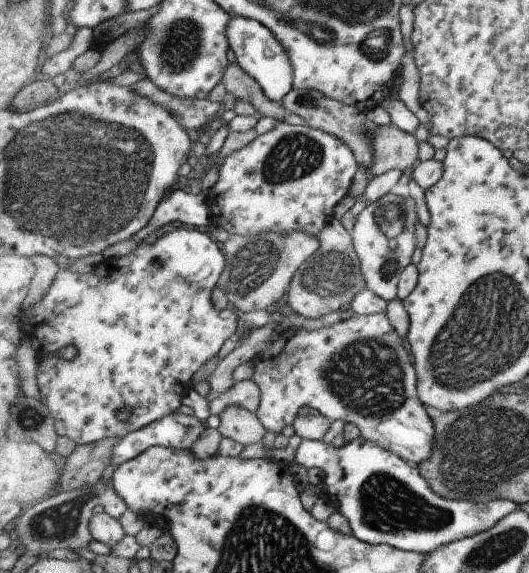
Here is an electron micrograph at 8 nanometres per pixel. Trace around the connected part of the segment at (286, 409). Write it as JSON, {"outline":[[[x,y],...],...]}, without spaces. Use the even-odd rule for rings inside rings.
{"outline":[[[356,312],[354,317],[330,327],[282,334],[265,351],[260,352],[253,362],[253,377],[262,389],[262,407],[257,414],[268,431],[281,434],[288,425],[294,426],[300,409],[312,407],[331,420],[342,419],[346,424],[356,423],[362,429],[363,437],[388,451],[398,453],[402,459],[416,466],[420,467],[420,463],[432,457],[437,425],[430,415],[429,406],[419,395],[417,366],[387,313],[362,315]]]}

